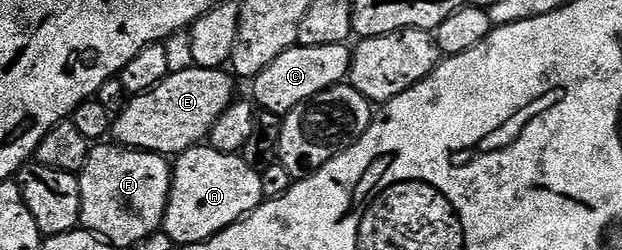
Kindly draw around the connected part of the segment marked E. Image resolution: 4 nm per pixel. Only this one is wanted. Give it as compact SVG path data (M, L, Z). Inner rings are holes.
M194 65L188 71L169 73L152 90L135 95L128 107L115 115L111 137L129 150L179 156L211 135L216 121L233 105L236 85L237 79L224 68L207 70Z

